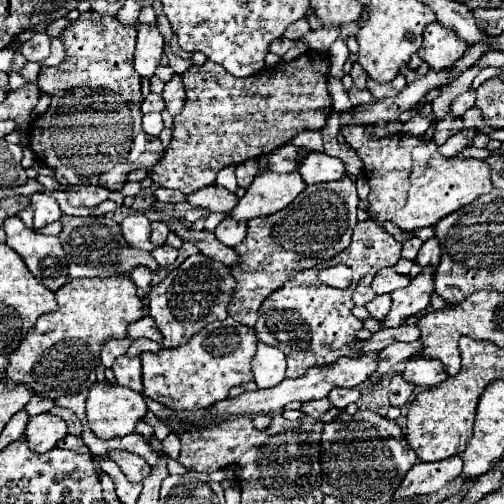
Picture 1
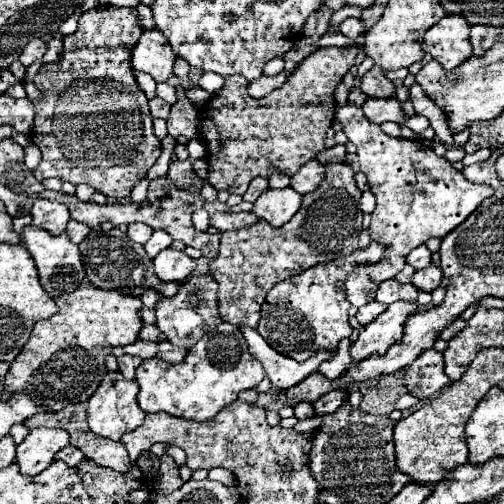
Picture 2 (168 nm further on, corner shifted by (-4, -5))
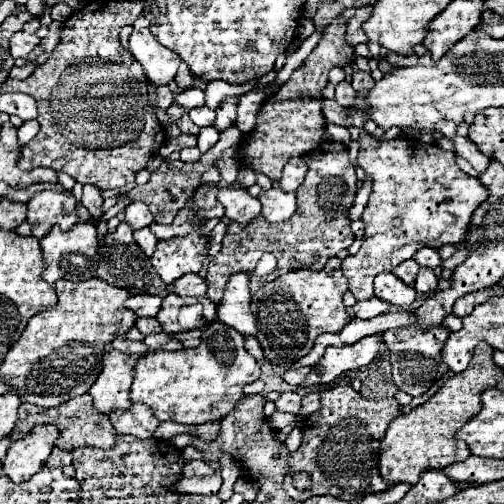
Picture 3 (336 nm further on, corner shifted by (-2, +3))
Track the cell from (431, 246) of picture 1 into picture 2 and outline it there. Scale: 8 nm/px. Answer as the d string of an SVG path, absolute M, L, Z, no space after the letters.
M429 264L427 268L423 268L423 270L417 270L415 274L413 274L413 280L411 280L417 288L421 288L421 290L427 290L427 292L431 292L431 290L435 290L437 286L441 286L441 282L443 282L443 272L441 272L441 268L437 266L437 264Z

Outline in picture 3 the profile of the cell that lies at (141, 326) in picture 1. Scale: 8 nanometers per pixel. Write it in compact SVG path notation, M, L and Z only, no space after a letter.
M137 318L135 326L139 328L139 332L141 332L143 336L147 336L147 334L157 334L157 332L161 332L161 326L159 326L159 322L157 322L155 318Z

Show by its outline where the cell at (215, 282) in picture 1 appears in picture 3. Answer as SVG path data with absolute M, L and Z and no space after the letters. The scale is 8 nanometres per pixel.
M169 294L163 298L161 312L157 320L165 334L179 334L193 328L205 328L215 320L217 306L209 298L181 298L177 294Z

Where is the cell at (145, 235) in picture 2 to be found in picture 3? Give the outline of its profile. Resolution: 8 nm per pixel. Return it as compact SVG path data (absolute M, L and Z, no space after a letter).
M133 202L125 208L125 222L133 228L133 230L139 230L139 228L145 228L153 222L153 214L149 210L147 204L143 202Z

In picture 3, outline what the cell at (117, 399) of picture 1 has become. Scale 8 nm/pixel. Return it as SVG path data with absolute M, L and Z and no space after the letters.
M109 350L103 356L103 372L91 386L89 394L99 412L107 414L113 408L129 408L129 388L135 374L135 362L139 356L129 356L119 350Z

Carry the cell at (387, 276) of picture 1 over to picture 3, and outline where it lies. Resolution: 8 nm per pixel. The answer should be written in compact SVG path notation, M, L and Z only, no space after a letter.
M383 272L375 278L375 296L379 300L389 302L391 306L399 306L399 308L409 308L415 298L417 292L409 286L405 286L395 274L391 272Z

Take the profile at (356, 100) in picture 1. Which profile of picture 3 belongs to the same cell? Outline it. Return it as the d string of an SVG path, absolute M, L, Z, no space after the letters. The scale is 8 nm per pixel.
M343 80L343 82L339 82L335 86L335 102L339 106L349 104L349 100L353 100L353 96L355 96L355 90L353 90L353 86L347 80Z

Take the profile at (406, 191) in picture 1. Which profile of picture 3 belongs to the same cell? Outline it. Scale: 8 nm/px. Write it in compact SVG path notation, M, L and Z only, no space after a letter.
M361 130L359 146L359 166L373 178L373 192L367 200L367 206L361 214L365 224L365 236L361 250L355 256L343 260L343 274L349 280L349 290L357 300L369 300L373 296L373 278L381 272L393 272L403 260L413 258L413 254L423 248L441 248L445 244L459 246L467 240L467 230L471 226L473 212L487 200L487 188L473 176L465 174L457 162L455 154L439 148L437 144L425 144L415 138L395 138L389 142L377 142L365 130Z

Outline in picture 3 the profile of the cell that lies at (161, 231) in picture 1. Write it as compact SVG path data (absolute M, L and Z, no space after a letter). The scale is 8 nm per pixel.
M149 228L135 230L135 232L133 232L133 238L135 238L135 242L139 244L139 248L145 252L145 256L151 256L151 254L153 254L155 244L157 244L157 238L153 236L153 232L151 232Z

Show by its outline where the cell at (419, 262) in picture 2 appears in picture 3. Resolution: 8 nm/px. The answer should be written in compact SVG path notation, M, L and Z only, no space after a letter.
M421 248L421 250L415 254L415 262L417 262L419 266L423 266L423 268L437 268L437 266L443 264L439 252L433 250L433 248Z

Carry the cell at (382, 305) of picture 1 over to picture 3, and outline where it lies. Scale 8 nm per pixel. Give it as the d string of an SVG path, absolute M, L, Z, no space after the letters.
M369 298L369 300L363 300L363 302L357 302L353 306L353 312L357 318L361 320L369 320L377 314L383 314L389 310L389 304L385 304L383 300L377 300L377 298Z

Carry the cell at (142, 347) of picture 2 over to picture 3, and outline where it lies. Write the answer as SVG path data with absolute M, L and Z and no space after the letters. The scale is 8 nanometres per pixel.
M165 332L145 336L143 342L149 346L149 350L181 350L181 348L183 348L183 344L181 344L177 338L169 336L169 334L165 334Z

